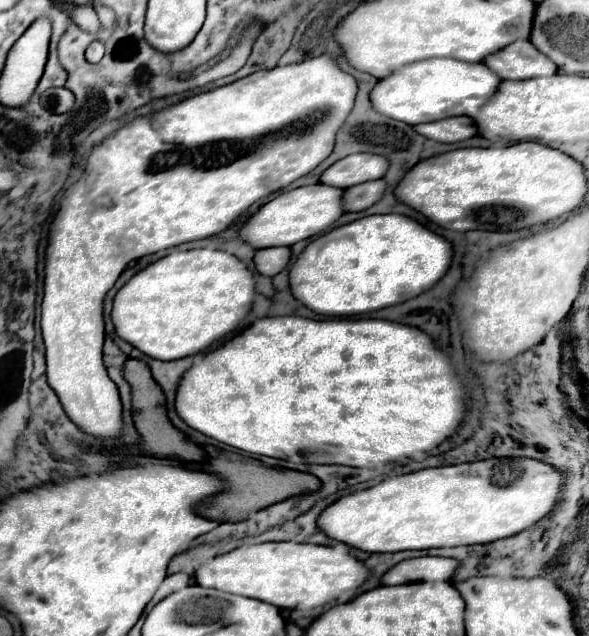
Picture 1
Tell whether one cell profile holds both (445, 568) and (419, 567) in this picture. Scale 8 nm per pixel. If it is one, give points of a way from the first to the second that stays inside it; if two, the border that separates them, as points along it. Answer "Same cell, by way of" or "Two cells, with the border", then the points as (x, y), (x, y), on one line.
Same cell, by way of (432, 563)

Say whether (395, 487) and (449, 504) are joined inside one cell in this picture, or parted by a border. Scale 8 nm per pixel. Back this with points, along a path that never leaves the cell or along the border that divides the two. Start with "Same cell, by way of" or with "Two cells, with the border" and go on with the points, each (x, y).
Same cell, by way of (422, 495)

